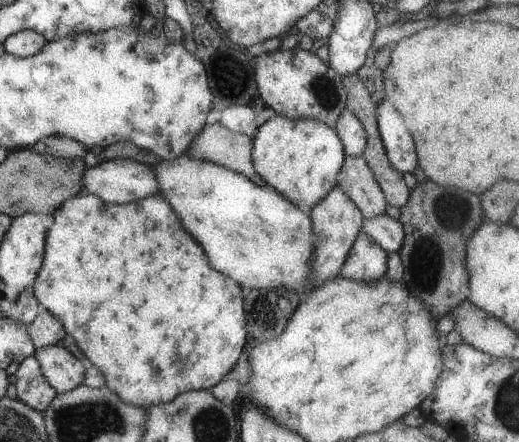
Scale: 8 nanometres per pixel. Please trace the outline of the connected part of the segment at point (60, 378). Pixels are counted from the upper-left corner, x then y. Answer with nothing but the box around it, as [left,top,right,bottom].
[33,344,87,394]

